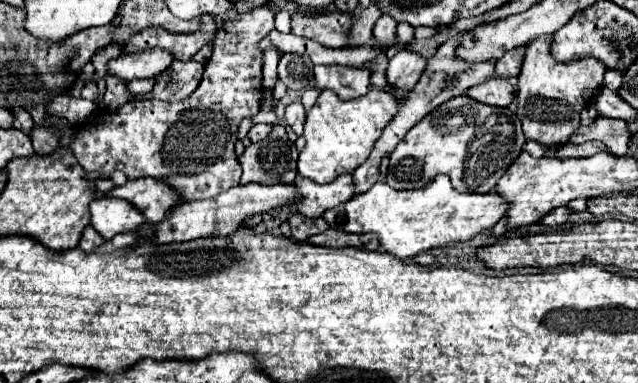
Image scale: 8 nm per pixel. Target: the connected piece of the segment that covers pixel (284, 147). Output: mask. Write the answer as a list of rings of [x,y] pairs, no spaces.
[[[274,125],[270,137],[252,143],[238,157],[242,165],[242,183],[262,183],[262,185],[290,185],[294,183],[298,149],[288,139],[282,125]]]

